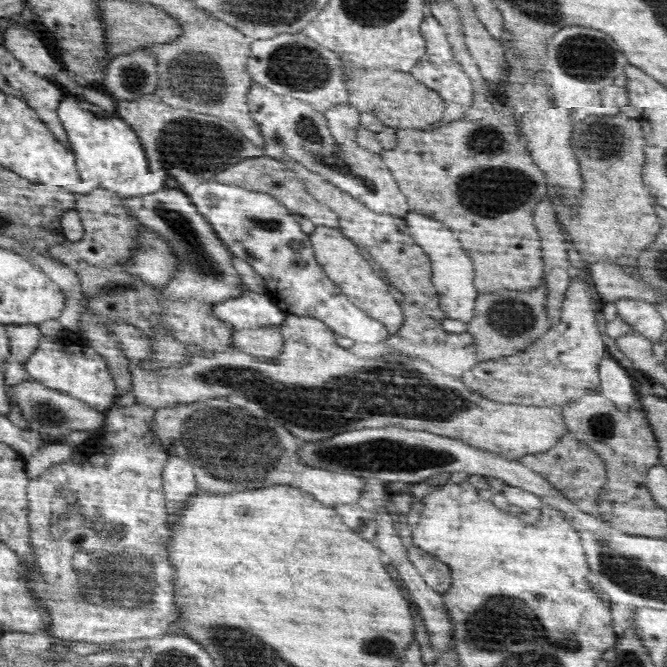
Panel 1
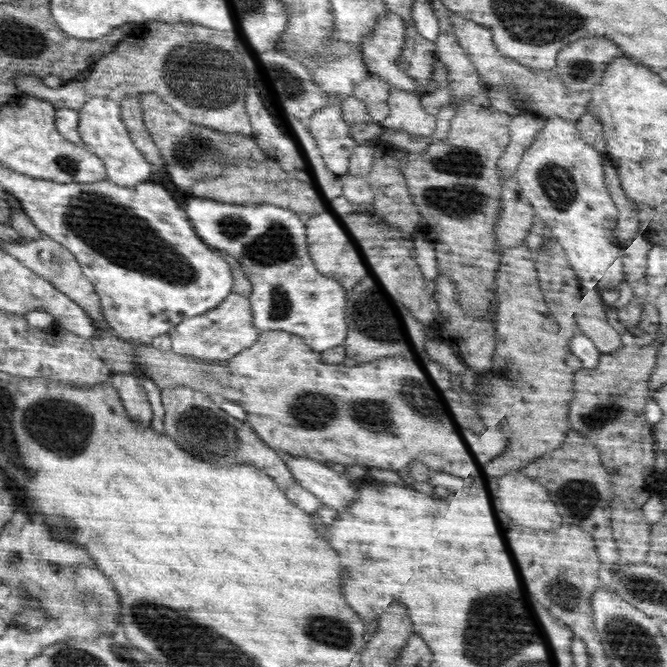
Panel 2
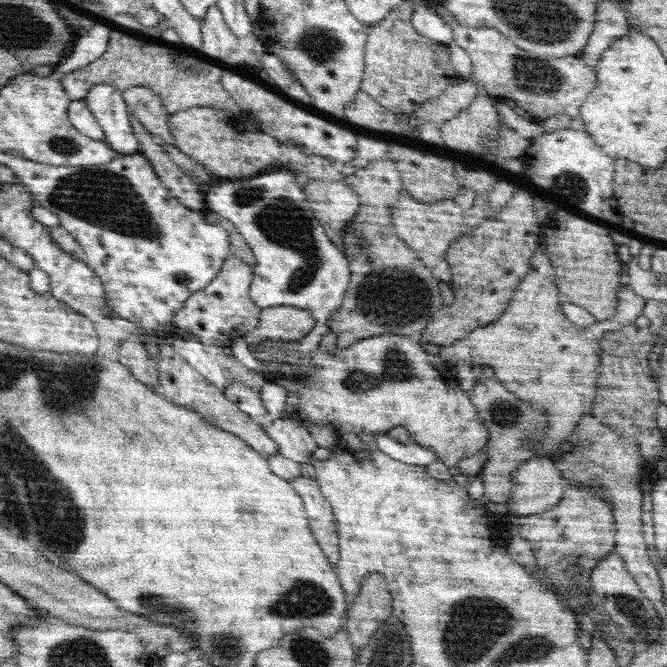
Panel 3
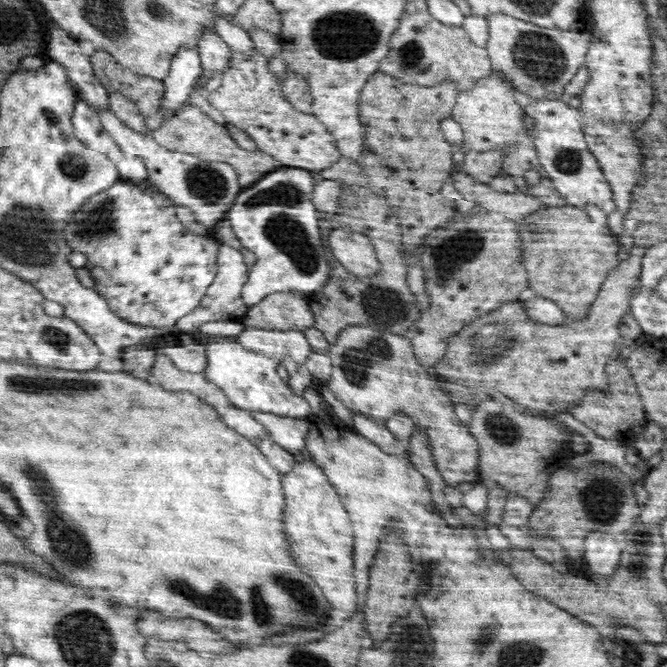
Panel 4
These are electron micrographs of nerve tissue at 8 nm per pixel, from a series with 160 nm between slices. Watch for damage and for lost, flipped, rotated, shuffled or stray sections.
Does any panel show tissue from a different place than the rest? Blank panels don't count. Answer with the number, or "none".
none

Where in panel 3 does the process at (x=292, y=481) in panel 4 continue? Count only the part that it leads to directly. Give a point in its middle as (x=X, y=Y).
(x=324, y=525)

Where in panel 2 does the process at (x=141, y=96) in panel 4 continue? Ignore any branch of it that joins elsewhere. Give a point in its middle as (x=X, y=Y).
(x=197, y=69)

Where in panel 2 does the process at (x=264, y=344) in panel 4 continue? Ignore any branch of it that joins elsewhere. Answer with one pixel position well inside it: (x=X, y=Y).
(x=289, y=298)

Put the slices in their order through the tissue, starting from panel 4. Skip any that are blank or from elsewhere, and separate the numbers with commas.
4, 3, 2, 1

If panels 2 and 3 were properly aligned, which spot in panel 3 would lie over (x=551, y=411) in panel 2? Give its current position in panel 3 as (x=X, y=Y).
(x=561, y=393)

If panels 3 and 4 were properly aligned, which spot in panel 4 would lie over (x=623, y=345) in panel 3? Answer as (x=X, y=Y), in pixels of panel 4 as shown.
(x=614, y=360)

